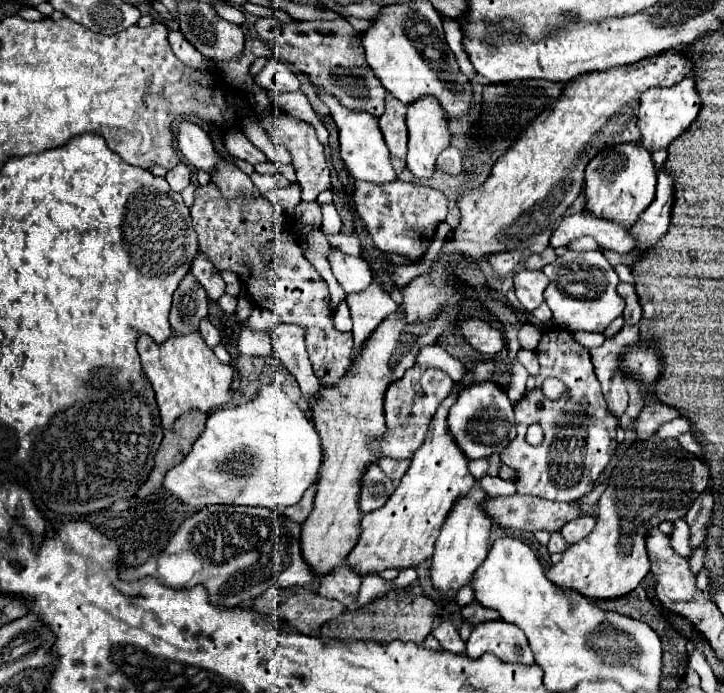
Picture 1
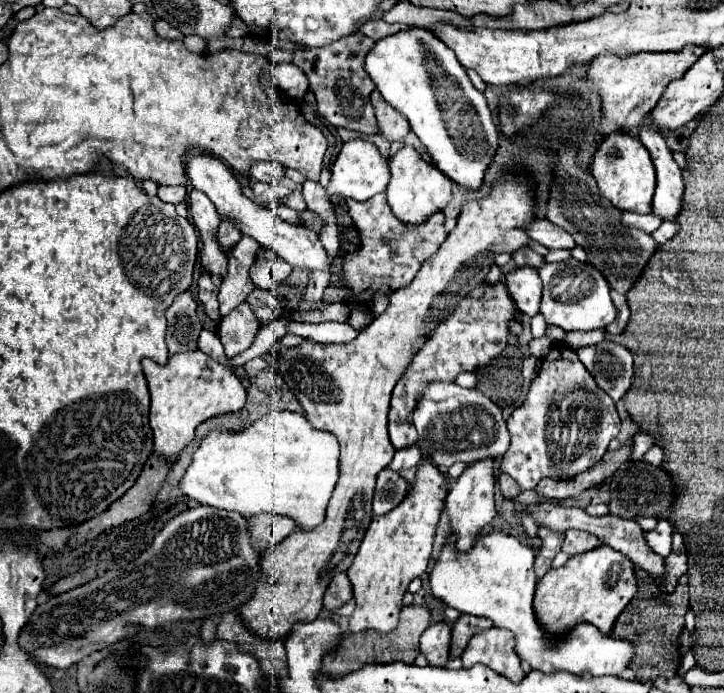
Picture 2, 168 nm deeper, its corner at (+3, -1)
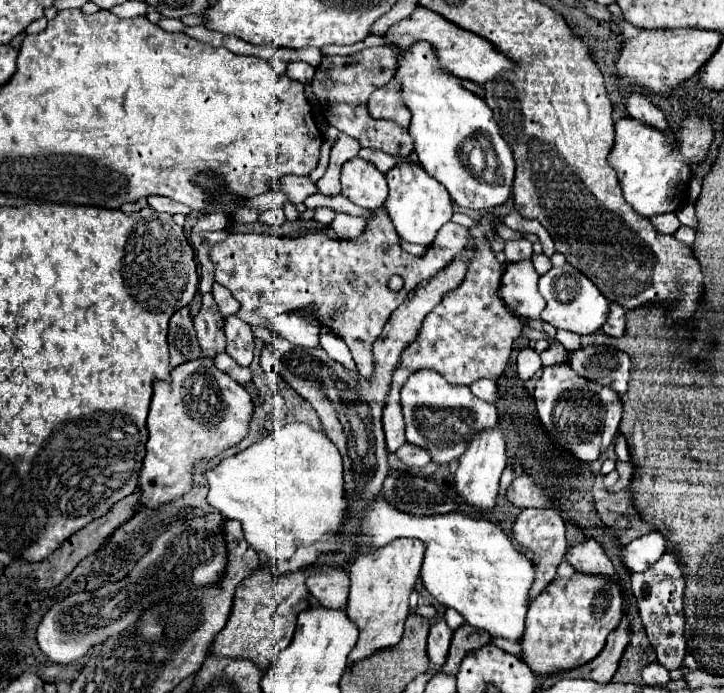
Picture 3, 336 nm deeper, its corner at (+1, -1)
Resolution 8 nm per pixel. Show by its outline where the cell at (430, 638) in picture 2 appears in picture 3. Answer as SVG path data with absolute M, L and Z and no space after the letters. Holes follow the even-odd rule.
M444 619L436 621L430 627L430 635L428 635L428 657L432 661L432 665L442 667L450 649L450 641L452 641L452 629L446 625Z

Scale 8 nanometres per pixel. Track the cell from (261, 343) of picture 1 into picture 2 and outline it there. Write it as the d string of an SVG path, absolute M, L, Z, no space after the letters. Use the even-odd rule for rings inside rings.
M241 303L226 317L222 317L218 327L218 337L226 349L228 357L236 357L238 353L246 351L252 343L260 325L250 309L250 305Z

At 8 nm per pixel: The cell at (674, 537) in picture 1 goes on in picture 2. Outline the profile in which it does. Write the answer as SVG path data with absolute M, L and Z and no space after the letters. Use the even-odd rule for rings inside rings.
M660 519L654 531L646 533L646 541L650 549L654 549L658 555L668 557L672 549L672 523L666 519Z

